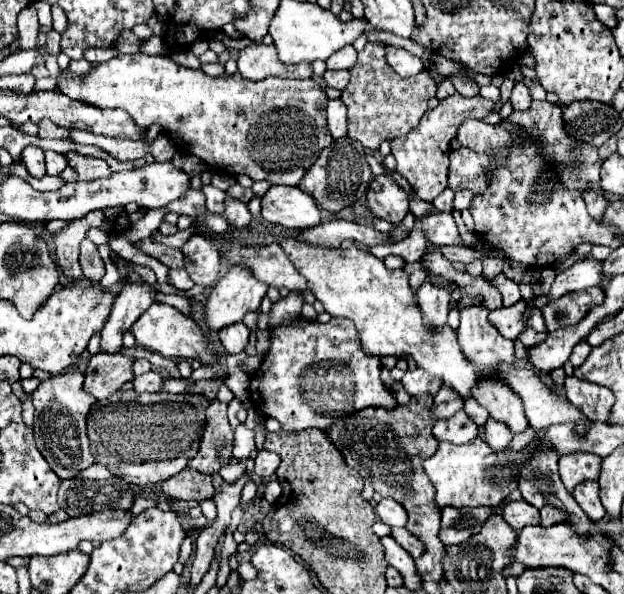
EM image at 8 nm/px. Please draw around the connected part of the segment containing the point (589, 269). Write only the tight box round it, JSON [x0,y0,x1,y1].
[522,258,600,322]

